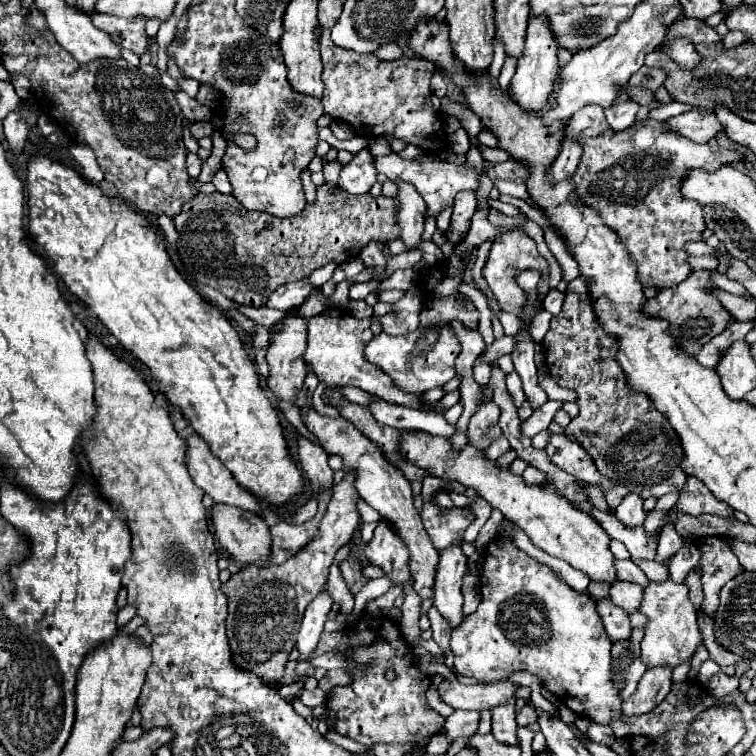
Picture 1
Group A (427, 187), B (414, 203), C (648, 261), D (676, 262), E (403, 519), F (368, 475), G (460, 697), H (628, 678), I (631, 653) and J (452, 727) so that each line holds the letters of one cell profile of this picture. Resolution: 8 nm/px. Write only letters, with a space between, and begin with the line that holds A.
A
B
C D
E F
G
H I
J

